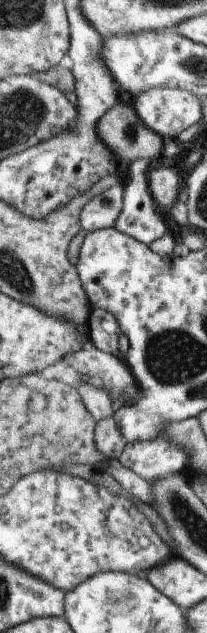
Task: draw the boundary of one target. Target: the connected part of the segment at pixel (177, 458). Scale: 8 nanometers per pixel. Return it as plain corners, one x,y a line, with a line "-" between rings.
161,437
128,444
118,460
149,482
179,474
187,467
186,452

